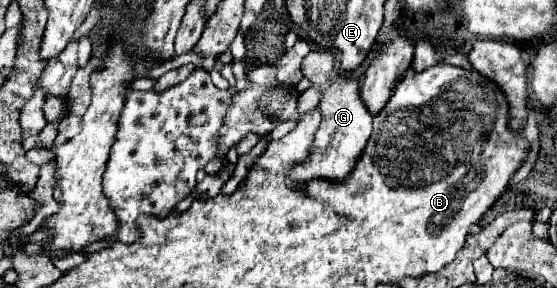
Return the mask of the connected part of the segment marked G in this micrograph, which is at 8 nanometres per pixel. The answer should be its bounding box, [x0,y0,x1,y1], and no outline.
[289,51,373,183]

